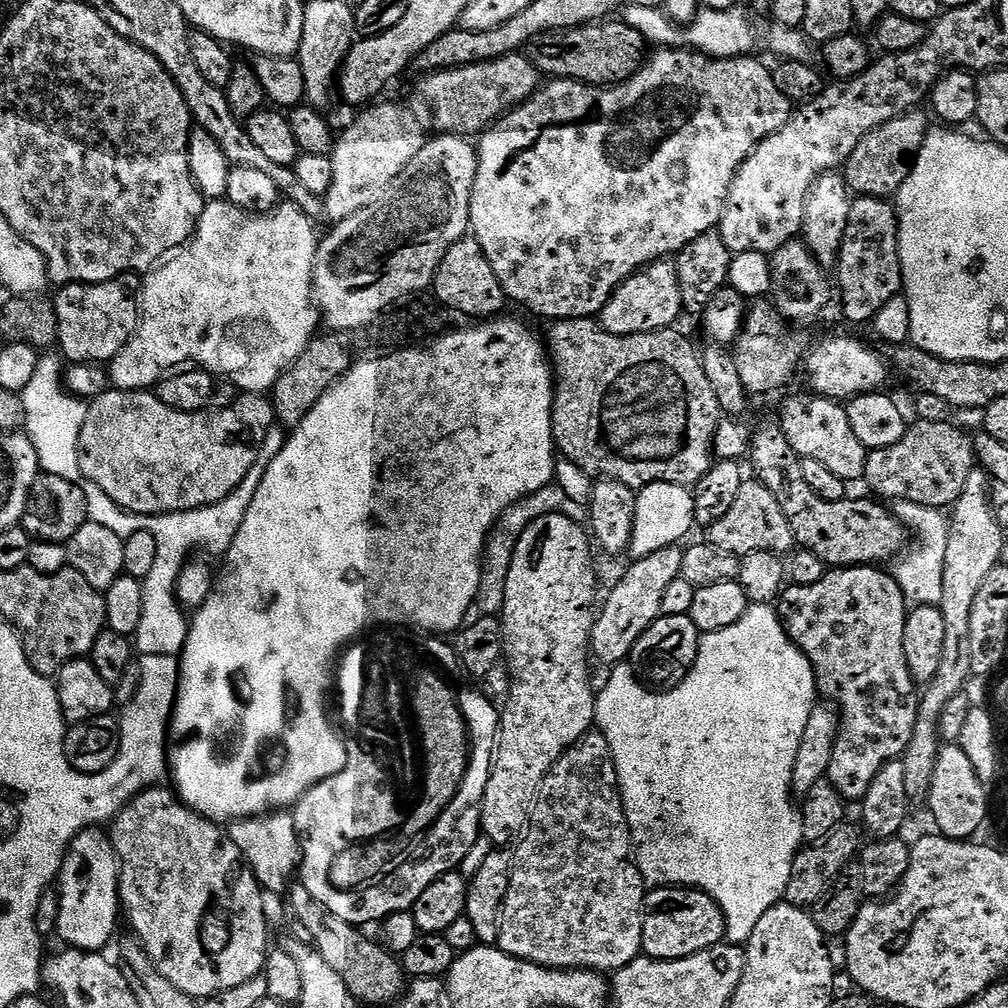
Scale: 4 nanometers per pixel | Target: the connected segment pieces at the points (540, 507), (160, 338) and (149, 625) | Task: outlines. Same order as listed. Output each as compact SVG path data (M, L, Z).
M549 486L529 496L523 496L498 518L498 522L492 527L492 533L488 536L488 543L484 545L480 592L476 595L476 604L483 615L496 616L503 613L506 602L506 578L510 574L510 562L514 562L514 550L525 530L538 518L548 516L552 512L561 512L563 516L569 516L574 523L581 526L589 523L587 504L574 502L565 490L557 486Z
M227 198L208 200L191 241L171 258L165 259L159 266L153 267L143 277L138 297L140 318L136 330L126 342L126 346L122 346L120 353L110 361L111 387L121 392L143 392L159 384L165 374L171 373L181 366L192 365L199 366L205 372L211 372L213 376L231 380L241 393L258 392L264 394L275 388L278 378L306 350L306 346L317 335L318 329L316 327L321 327L322 324L320 309L314 303L312 290L312 275L314 274L316 245L318 243L316 228L312 224L315 224L313 217L306 215L297 204L291 202L281 202L269 212L247 212L231 204Z
M278 424L273 425L266 432L262 446L258 450L258 458L246 477L221 502L210 506L195 508L192 511L168 512L166 515L138 515L129 513L117 506L112 498L107 498L103 490L95 484L85 481L84 493L87 496L87 512L91 523L113 530L114 534L124 539L138 531L148 531L156 541L156 559L148 575L142 580L143 610L142 621L134 637L134 648L139 655L153 656L181 655L188 639L189 621L184 620L185 611L176 598L175 589L181 570L189 559L188 554L194 550L202 550L210 554L222 556L233 544L234 536L246 518L246 510L254 500L258 486L269 468L270 461L282 450L287 440L285 429Z

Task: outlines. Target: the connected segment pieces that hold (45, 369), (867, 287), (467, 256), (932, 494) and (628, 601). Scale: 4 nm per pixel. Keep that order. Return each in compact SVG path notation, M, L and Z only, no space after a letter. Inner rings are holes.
M41 355L38 369L33 379L21 392L23 405L26 408L25 433L31 439L31 444L38 454L40 469L43 473L66 478L79 483L83 476L78 466L77 444L82 424L86 420L88 404L80 397L68 392L62 385L64 366L57 356ZM62 365L62 366L61 366Z
M862 196L853 199L850 218L846 218L846 232L842 234L840 257L834 265L834 280L840 283L840 308L852 324L871 325L878 310L890 302L890 298L901 295L904 279L900 261L900 221L895 207L887 199L875 196Z
M472 235L463 236L450 250L446 250L446 258L436 271L436 277L432 279L431 291L436 292L435 299L445 309L453 308L464 316L476 316L477 321L483 322L489 318L496 318L506 305L506 297L502 290L502 282L498 282L498 274L490 267L490 261L486 254L482 254L482 246Z
M916 420L892 446L871 449L864 467L865 481L883 499L945 509L956 503L970 470L976 467L975 441L951 421Z
M680 546L654 550L640 559L633 559L625 567L624 577L610 588L608 601L599 609L592 626L591 655L607 666L625 663L632 655L632 647L642 634L662 615L662 597L670 582L681 575L685 549Z

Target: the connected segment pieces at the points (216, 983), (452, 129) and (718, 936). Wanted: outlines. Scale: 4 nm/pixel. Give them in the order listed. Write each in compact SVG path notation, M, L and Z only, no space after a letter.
M149 786L129 799L111 821L110 835L116 856L120 859L120 906L123 919L128 919L131 935L148 950L148 956L162 976L182 994L203 1002L209 996L222 990L234 990L242 982L261 975L269 952L260 948L270 948L270 944L248 944L248 948L236 948L236 952L207 952L206 946L198 939L200 916L204 904L208 904L208 892L220 888L232 872L232 864L239 858L240 848L234 846L231 835L223 832L221 825L205 816L199 816L189 808L171 787Z
M512 52L497 60L467 64L461 68L445 68L425 75L420 92L428 99L436 120L448 134L480 134L496 123L505 112L532 97L542 84L542 73L532 65L527 55Z
M656 886L644 901L643 955L651 960L681 960L725 939L724 914L715 898L698 888Z

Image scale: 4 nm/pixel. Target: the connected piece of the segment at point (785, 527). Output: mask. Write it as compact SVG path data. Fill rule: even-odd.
M755 478L745 479L734 506L706 529L706 540L737 557L754 550L788 554L797 547L796 536L790 530L790 522L786 522L786 514L782 514L782 506L778 506L778 498L774 498L774 494L770 494L770 490Z

